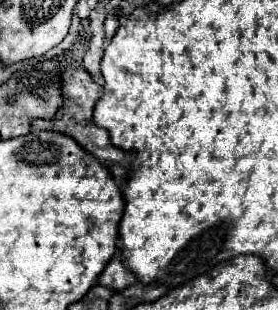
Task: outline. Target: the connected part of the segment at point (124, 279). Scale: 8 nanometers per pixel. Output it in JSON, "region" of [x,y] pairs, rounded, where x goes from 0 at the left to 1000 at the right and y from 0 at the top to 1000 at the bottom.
{"region":[[[424,806],[410,819],[410,832],[388,845],[388,858],[374,865],[374,877],[360,884],[353,910],[374,923],[396,923],[396,929],[417,929],[417,935],[446,935],[453,923],[475,923],[489,910],[489,884],[468,877],[460,865],[446,865],[439,813]]]}

